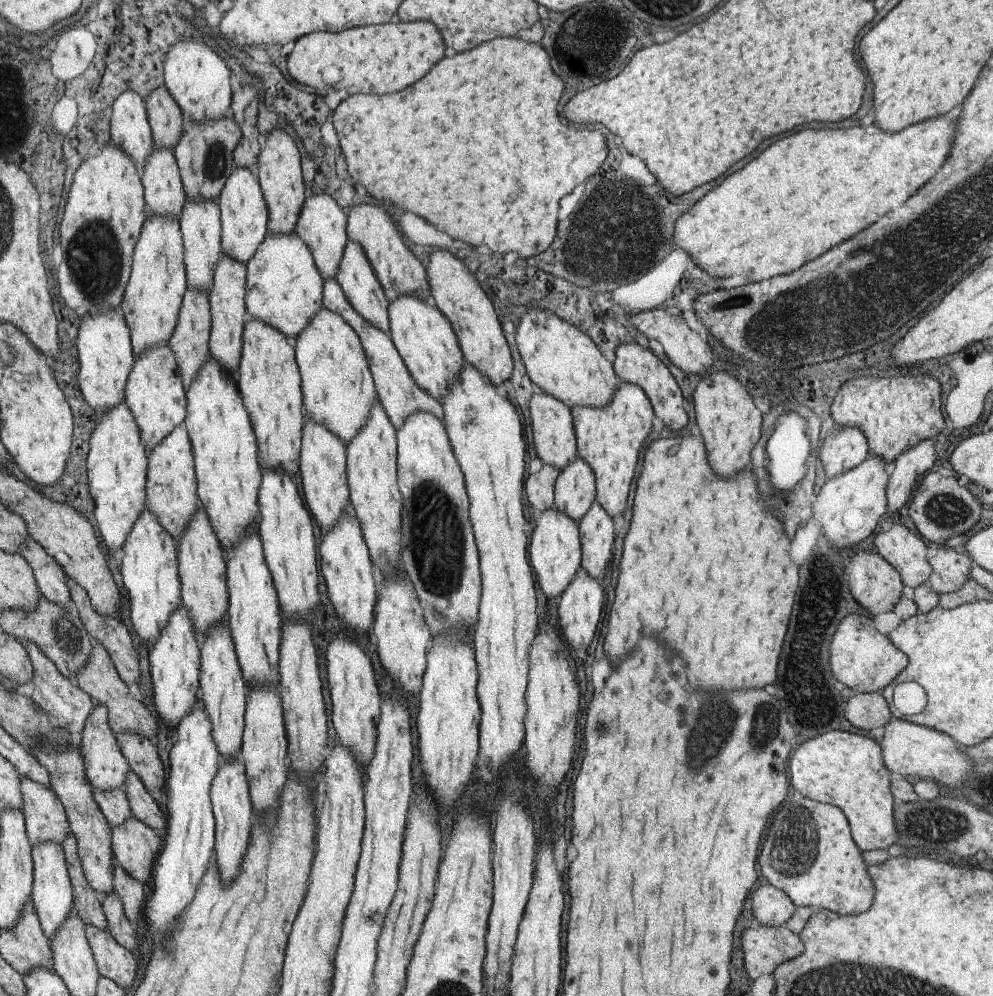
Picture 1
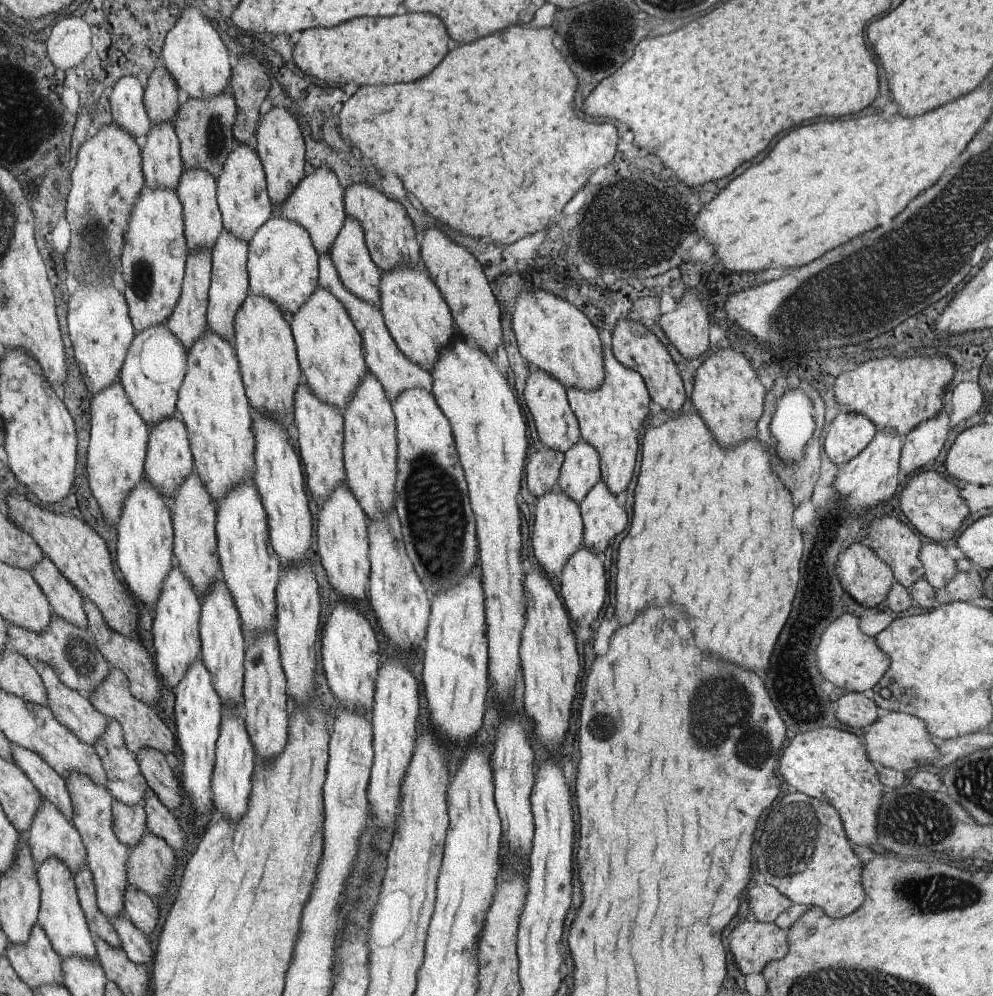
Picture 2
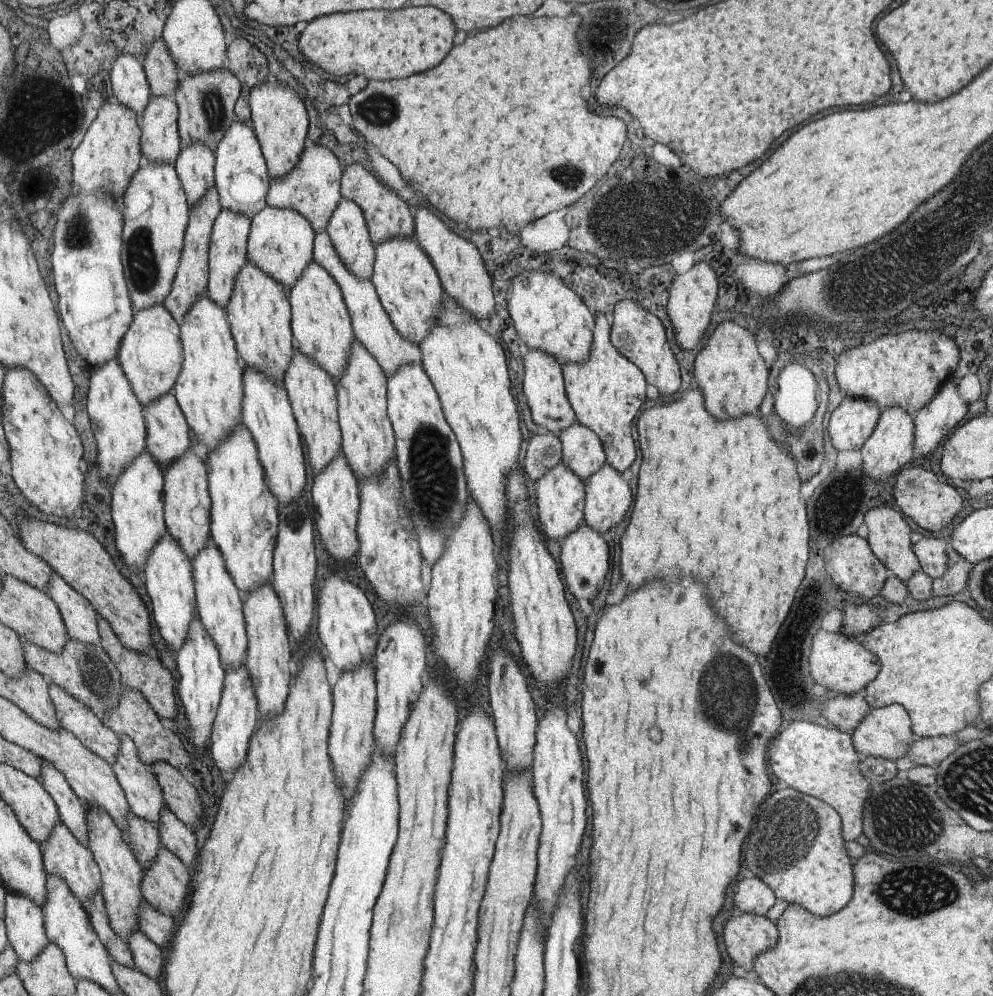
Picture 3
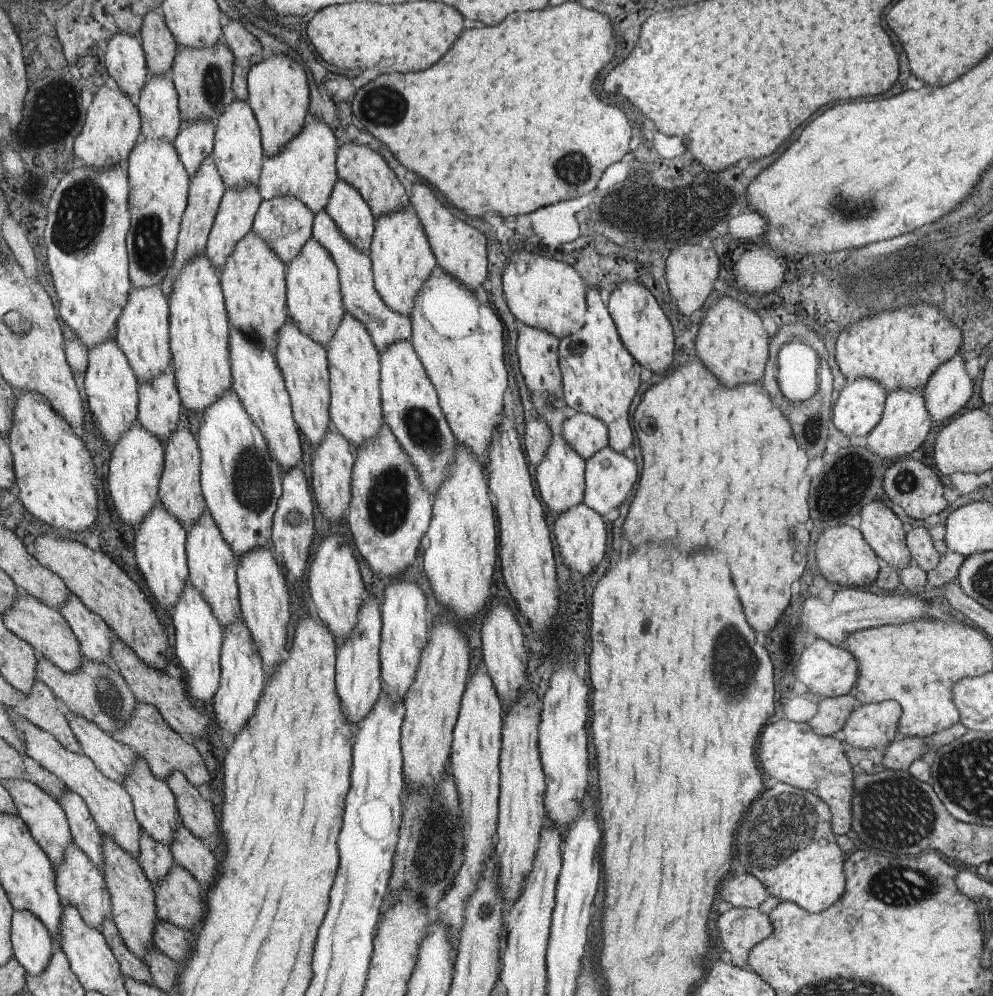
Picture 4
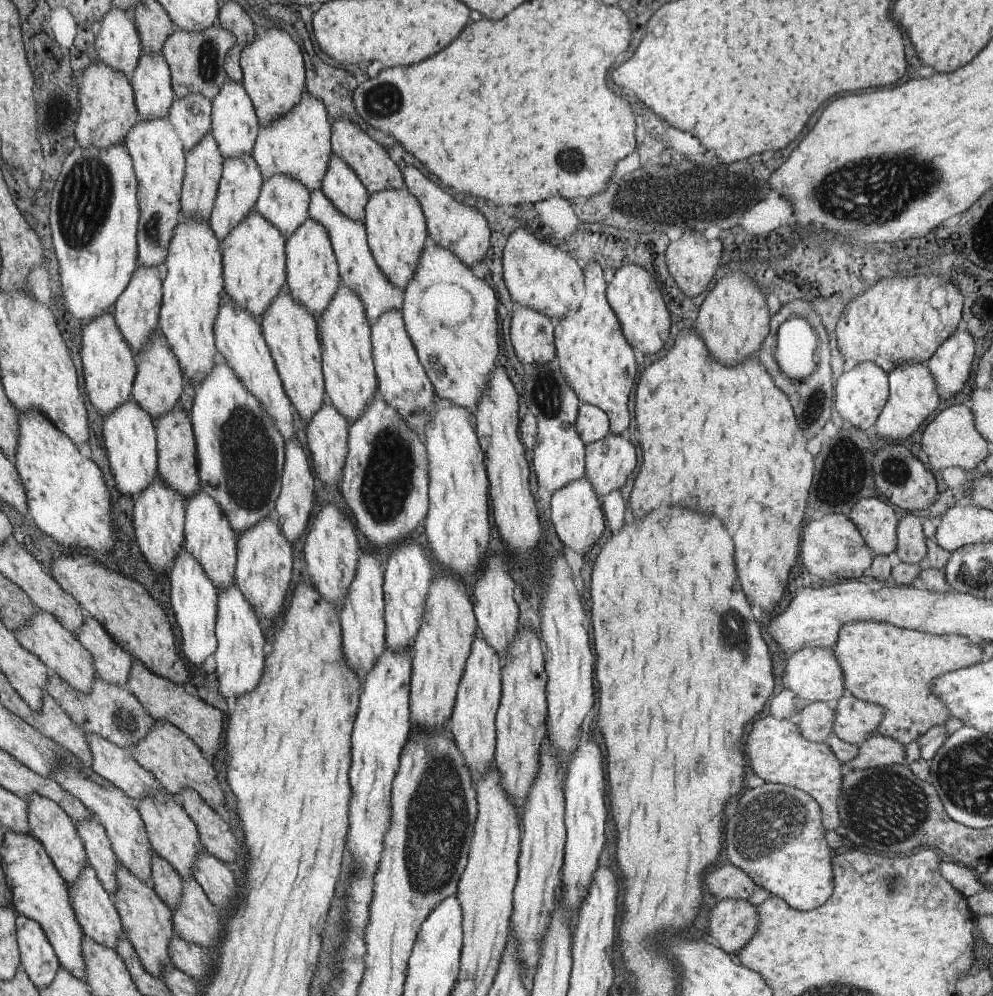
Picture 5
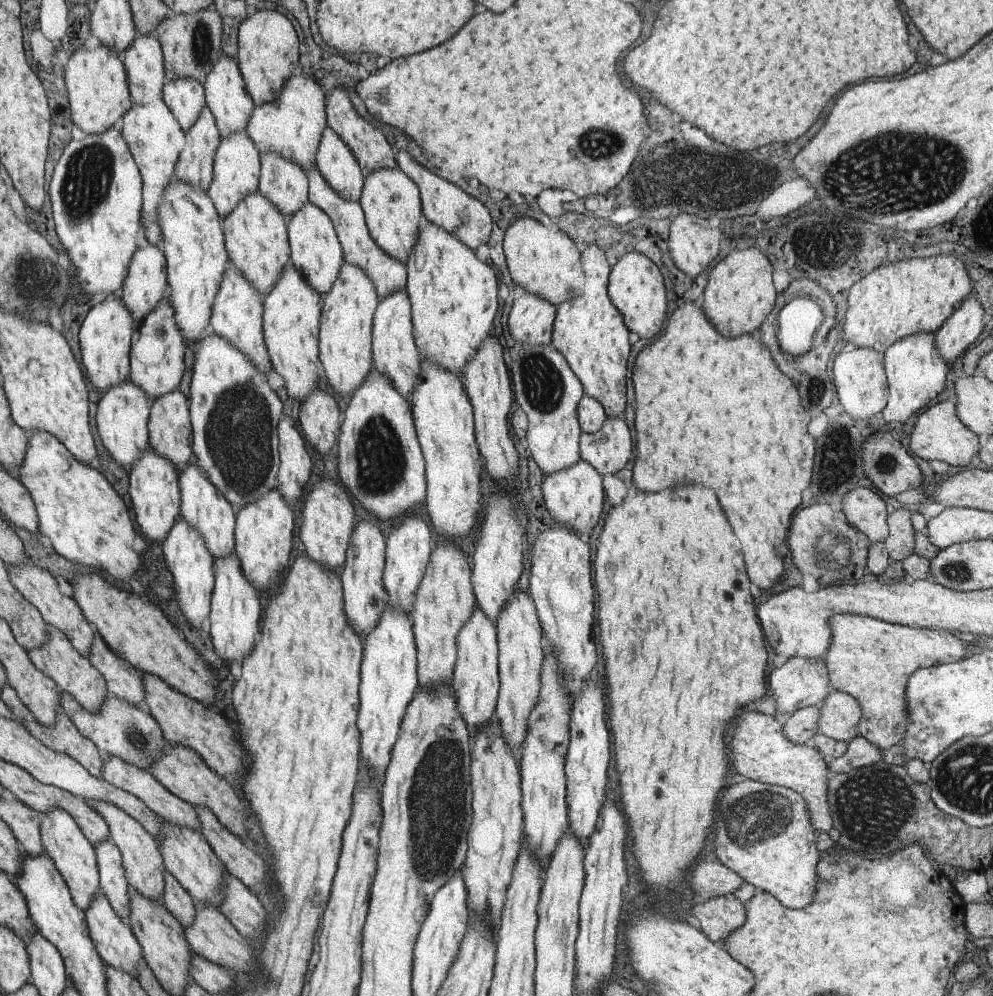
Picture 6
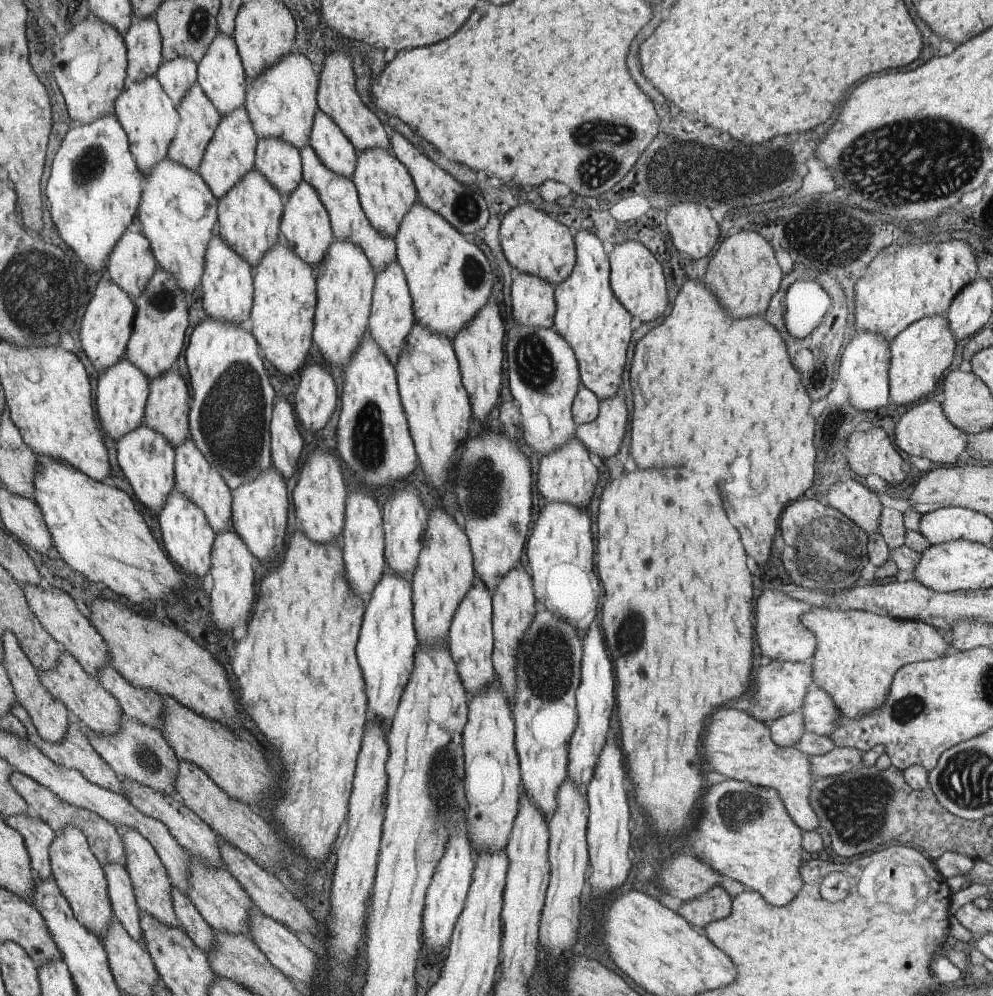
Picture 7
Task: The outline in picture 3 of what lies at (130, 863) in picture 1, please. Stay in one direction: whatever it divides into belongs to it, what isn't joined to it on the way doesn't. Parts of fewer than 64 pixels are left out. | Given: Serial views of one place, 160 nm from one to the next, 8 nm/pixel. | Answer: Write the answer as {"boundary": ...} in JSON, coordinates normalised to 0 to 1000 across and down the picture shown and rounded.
{"boundary":[[[162,849],[152,869],[144,873],[141,896],[144,904],[165,919],[172,919],[184,908],[190,874],[170,853]]]}

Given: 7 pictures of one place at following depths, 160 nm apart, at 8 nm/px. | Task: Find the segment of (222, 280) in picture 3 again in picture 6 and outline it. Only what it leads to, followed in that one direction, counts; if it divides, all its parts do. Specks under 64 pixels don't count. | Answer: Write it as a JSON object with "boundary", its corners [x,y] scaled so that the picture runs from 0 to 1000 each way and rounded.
{"boundary":[[[246,131],[239,132],[230,138],[223,139],[213,163],[213,183],[210,184],[207,193],[225,221],[238,208],[238,205],[242,204],[242,201],[259,192],[261,177],[261,153],[249,134]]]}

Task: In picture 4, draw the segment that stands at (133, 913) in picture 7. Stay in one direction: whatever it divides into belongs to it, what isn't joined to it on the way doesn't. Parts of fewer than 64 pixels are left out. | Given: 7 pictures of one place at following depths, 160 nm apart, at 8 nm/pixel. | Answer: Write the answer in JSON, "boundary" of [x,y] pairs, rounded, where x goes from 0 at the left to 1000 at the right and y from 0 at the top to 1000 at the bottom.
{"boundary":[[[67,794],[63,802],[59,801],[59,807],[67,817],[69,836],[73,837],[74,846],[104,878],[103,838],[90,818],[86,805],[74,795]]]}

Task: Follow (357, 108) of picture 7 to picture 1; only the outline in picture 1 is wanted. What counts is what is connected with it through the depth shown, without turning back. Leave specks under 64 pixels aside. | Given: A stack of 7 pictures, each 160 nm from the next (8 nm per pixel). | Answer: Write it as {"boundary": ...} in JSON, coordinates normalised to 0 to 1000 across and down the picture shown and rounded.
{"boundary":[[[359,201],[351,212],[349,231],[350,241],[365,249],[391,303],[406,296],[432,303],[433,289],[428,281],[428,271],[416,259],[416,255],[408,249],[402,233],[398,235],[398,227],[394,225],[394,221],[386,209],[369,206]]]}

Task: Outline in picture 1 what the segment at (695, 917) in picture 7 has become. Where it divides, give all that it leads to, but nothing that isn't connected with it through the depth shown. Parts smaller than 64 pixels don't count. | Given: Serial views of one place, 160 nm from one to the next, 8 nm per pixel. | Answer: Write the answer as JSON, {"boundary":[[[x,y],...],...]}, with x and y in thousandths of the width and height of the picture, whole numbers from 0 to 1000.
{"boundary":[[[764,931],[751,933],[745,939],[748,966],[756,984],[776,979],[790,966],[803,962],[810,953],[804,939],[793,931]]]}

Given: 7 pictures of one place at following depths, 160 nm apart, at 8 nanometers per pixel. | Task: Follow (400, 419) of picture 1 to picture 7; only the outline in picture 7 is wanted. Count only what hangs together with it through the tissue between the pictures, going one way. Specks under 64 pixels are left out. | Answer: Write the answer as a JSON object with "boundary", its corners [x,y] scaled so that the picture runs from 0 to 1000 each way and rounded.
{"boundary":[[[307,146],[301,152],[303,165],[306,165],[306,182],[317,189],[324,205],[329,210],[335,239],[355,243],[362,247],[380,273],[384,273],[396,262],[399,263],[398,241],[381,234],[370,223],[363,208],[362,194],[359,192],[359,186],[354,184],[354,181],[331,171],[311,146]]]}

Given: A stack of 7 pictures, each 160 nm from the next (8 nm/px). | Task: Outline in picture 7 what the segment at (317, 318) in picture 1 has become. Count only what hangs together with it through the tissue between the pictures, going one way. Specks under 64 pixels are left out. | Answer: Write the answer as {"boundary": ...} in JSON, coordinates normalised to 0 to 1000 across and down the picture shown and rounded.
{"boundary":[[[306,181],[288,199],[282,228],[287,245],[294,249],[295,253],[307,264],[318,268],[329,256],[330,247],[335,241],[330,212],[324,205],[317,189]]]}

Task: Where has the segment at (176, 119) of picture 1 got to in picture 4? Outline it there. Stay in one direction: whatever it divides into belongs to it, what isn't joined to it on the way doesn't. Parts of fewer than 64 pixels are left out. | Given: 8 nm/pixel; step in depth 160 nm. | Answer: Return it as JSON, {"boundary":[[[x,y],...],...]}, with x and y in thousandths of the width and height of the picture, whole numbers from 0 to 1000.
{"boundary":[[[156,10],[144,18],[142,48],[146,52],[151,77],[169,74],[177,50],[177,43],[170,33],[163,14]]]}

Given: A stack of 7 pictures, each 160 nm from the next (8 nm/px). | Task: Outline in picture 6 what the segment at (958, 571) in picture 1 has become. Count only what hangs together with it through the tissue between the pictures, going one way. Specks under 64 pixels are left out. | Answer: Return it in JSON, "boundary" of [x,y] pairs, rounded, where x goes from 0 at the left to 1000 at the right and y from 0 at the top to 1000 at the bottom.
{"boundary":[[[913,511],[895,512],[892,518],[894,535],[889,546],[897,563],[908,563],[920,551],[921,533],[917,529]]]}

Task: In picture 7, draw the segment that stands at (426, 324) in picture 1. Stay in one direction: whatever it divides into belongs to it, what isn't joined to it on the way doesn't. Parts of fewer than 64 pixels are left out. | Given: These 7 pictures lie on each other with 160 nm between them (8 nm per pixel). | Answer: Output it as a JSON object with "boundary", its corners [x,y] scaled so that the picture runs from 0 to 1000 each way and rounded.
{"boundary":[[[377,149],[366,152],[365,154],[360,153],[358,173],[352,180],[354,181],[354,184],[359,186],[359,192],[362,194],[363,208],[366,212],[366,215],[369,217],[370,223],[372,223],[372,225],[375,226],[375,228],[381,234],[387,235],[388,238],[392,238],[397,241],[396,238],[399,236],[399,233],[402,232],[404,221],[407,220],[407,217],[411,215],[412,210],[417,206],[416,203],[418,203],[418,199],[422,199],[422,197],[418,197],[416,180],[414,178],[414,175],[411,173],[411,170],[409,170],[407,166],[405,166],[393,153],[390,153],[387,150]]]}

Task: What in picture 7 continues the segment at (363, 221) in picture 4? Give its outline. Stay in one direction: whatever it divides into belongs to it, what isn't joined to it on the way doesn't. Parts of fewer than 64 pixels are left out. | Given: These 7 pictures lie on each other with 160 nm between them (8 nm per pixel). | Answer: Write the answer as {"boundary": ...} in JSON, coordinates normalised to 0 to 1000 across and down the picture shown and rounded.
{"boundary":[[[319,112],[315,119],[310,146],[331,171],[347,179],[355,177],[360,153],[350,138],[326,112]]]}

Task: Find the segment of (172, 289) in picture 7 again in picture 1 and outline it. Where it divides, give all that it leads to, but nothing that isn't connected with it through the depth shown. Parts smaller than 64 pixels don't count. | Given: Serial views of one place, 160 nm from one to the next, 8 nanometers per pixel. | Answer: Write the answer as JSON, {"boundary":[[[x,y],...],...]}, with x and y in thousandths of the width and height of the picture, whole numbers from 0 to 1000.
{"boundary":[[[184,427],[176,429],[157,449],[150,455],[149,464],[149,512],[156,516],[160,526],[177,539],[182,540],[189,522],[196,515],[196,479],[192,460],[192,442],[188,442]]]}

